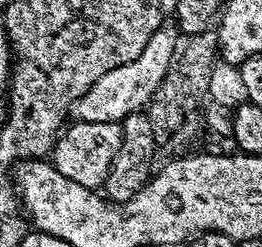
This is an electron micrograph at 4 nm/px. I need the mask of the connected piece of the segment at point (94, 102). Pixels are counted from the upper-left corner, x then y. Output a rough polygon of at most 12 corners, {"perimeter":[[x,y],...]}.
{"perimeter":[[177,29],[71,101],[76,122],[119,124],[169,79]]}

